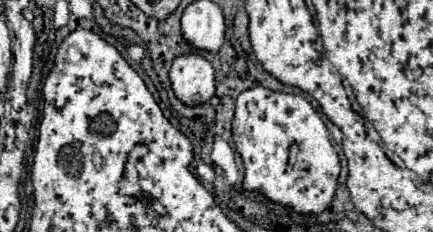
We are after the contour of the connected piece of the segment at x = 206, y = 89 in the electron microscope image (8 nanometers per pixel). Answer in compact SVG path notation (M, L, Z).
M198 54L178 56L168 76L174 96L186 106L204 104L214 96L214 68Z

